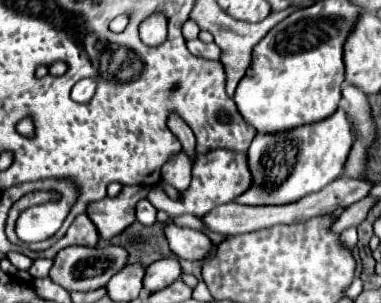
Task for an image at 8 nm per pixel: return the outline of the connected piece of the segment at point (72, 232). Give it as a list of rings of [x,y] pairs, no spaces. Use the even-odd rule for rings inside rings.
[[[77,216],[75,222],[69,226],[67,234],[53,244],[53,250],[47,250],[47,252],[27,252],[27,254],[29,254],[29,258],[53,258],[61,248],[67,248],[67,246],[73,246],[73,244],[95,248],[97,242],[99,242],[99,232],[93,226],[93,222],[87,216]]]

